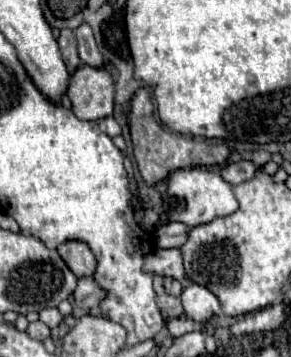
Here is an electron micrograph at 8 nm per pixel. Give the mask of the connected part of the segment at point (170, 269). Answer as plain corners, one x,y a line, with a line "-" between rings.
177,248
173,250
155,250
145,258
143,268
153,274
163,274
179,280
183,286
191,284
191,278
187,278
185,268
183,268
183,256

